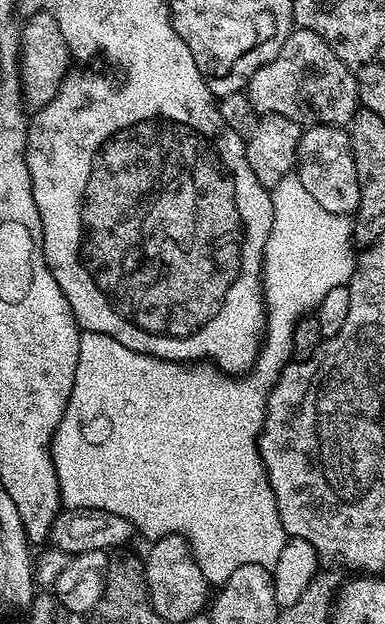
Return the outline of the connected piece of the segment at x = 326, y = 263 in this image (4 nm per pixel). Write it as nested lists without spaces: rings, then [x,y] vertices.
[[[295,176],[283,178],[270,190],[272,196],[272,227],[270,228],[270,236],[266,240],[266,248],[264,249],[264,273],[262,275],[262,285],[264,287],[264,309],[266,311],[266,329],[262,339],[260,354],[256,357],[256,363],[253,364],[252,369],[243,376],[233,376],[226,374],[222,370],[216,369],[212,364],[185,364],[182,362],[171,362],[165,358],[155,358],[149,354],[142,352],[134,352],[130,348],[126,348],[126,344],[118,344],[118,340],[114,340],[110,336],[106,336],[102,332],[83,331],[80,335],[80,343],[78,344],[78,368],[74,372],[74,388],[70,392],[70,400],[66,404],[66,412],[62,416],[62,420],[58,424],[55,436],[52,437],[52,459],[54,460],[54,468],[56,469],[56,476],[58,484],[60,485],[60,500],[67,509],[77,510],[78,508],[98,508],[102,512],[114,512],[114,516],[122,516],[122,520],[130,520],[133,531],[137,535],[145,534],[148,540],[155,540],[157,538],[165,538],[171,534],[181,534],[181,536],[188,541],[188,546],[192,550],[194,560],[198,564],[198,568],[202,568],[202,576],[213,587],[219,588],[224,585],[224,582],[236,568],[241,568],[244,564],[260,564],[266,567],[273,567],[278,560],[278,556],[282,556],[282,548],[286,541],[286,535],[282,528],[282,520],[278,516],[278,504],[274,500],[274,492],[268,483],[268,474],[264,470],[264,465],[260,459],[260,433],[264,427],[264,417],[266,416],[266,408],[268,407],[268,393],[272,391],[273,384],[278,380],[278,376],[284,370],[289,362],[293,361],[292,341],[294,340],[295,326],[299,324],[300,319],[311,315],[317,306],[322,304],[322,296],[326,296],[326,292],[330,292],[330,288],[338,288],[339,286],[347,286],[352,280],[352,274],[356,270],[356,255],[357,251],[354,249],[352,226],[353,219],[346,214],[335,214],[326,208],[322,208],[322,204],[318,204],[318,200],[314,200],[314,196],[310,196],[310,192],[306,192],[306,187],[302,185],[302,180]]]

